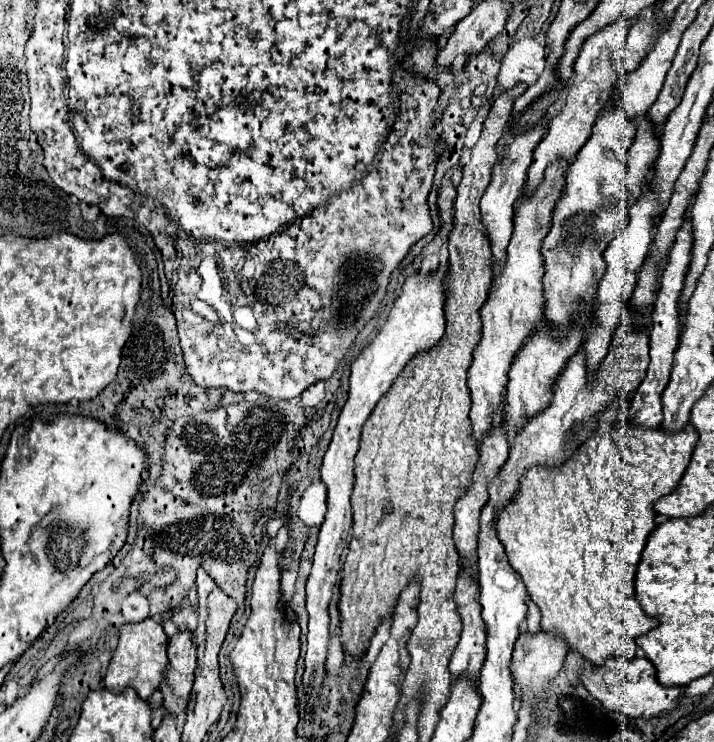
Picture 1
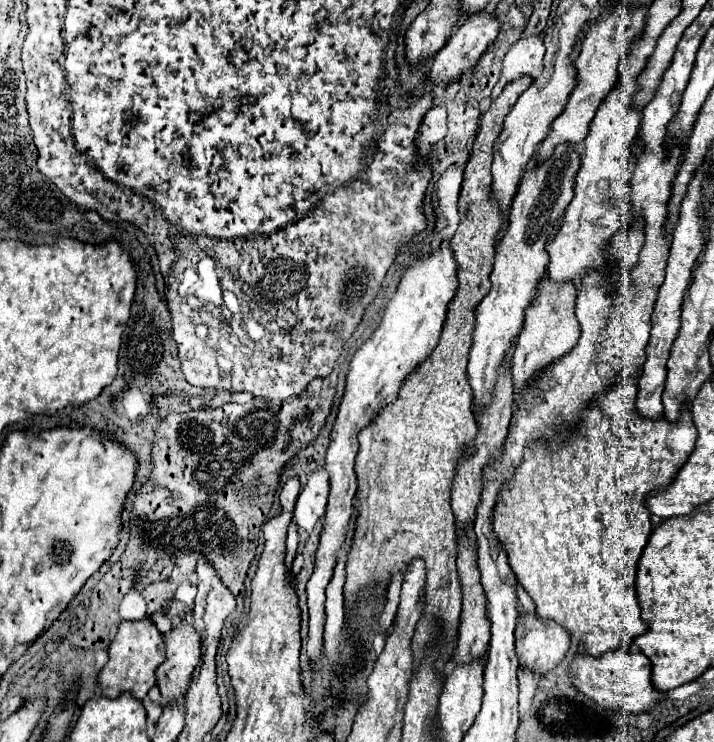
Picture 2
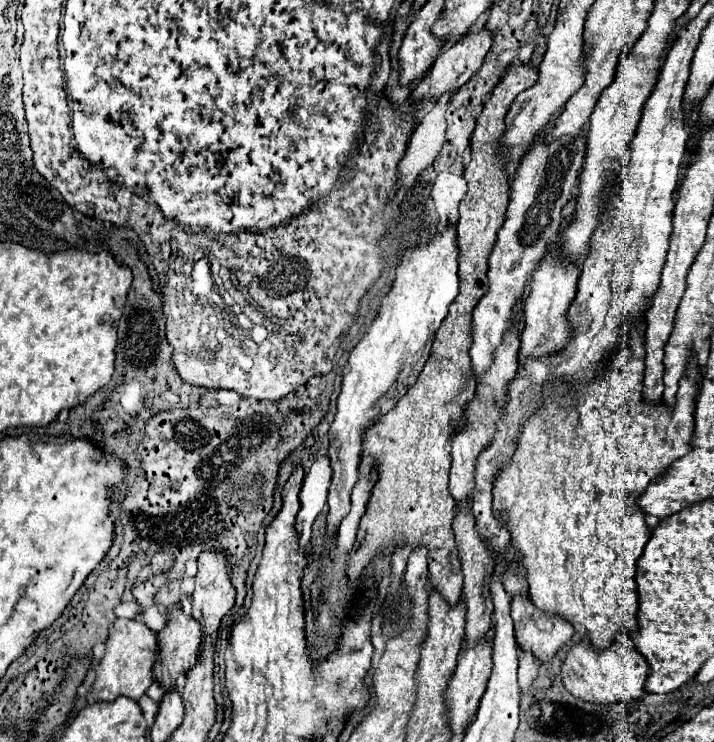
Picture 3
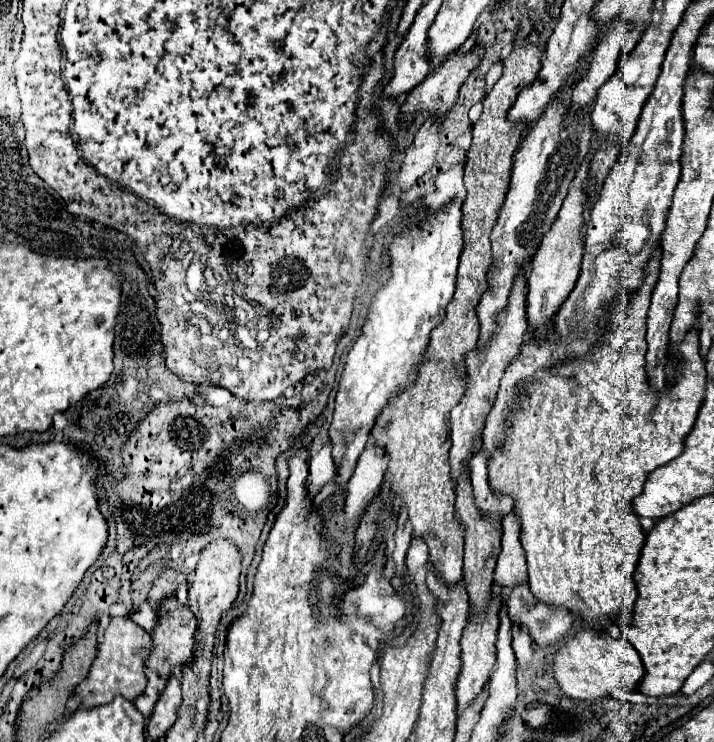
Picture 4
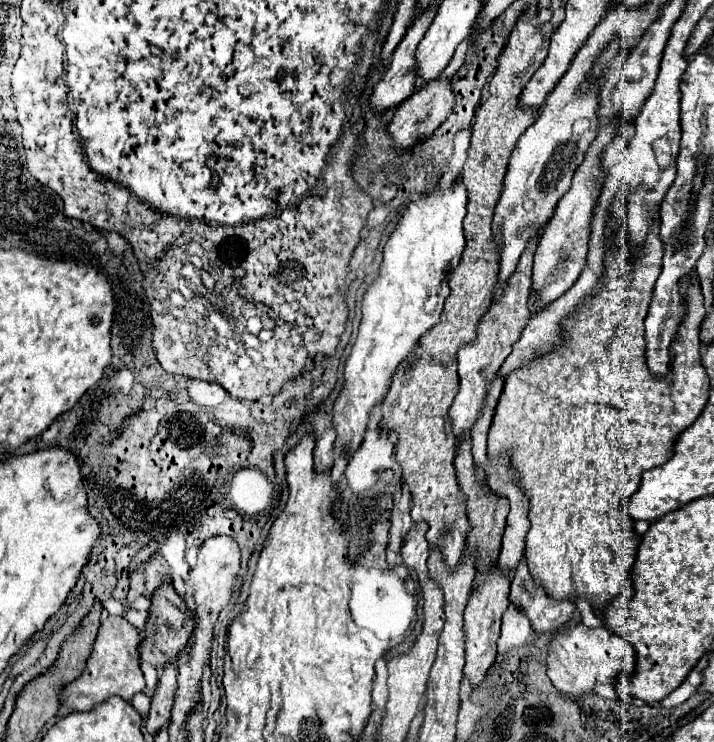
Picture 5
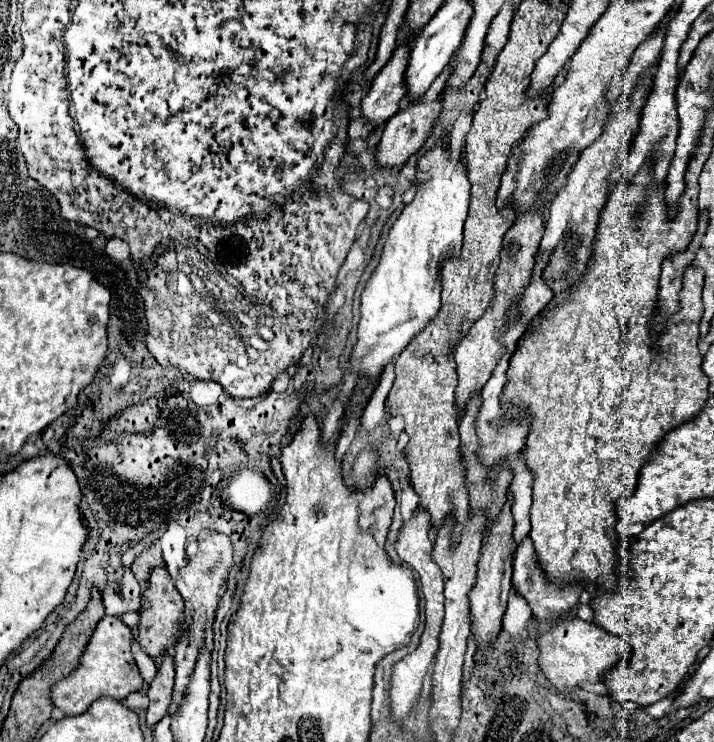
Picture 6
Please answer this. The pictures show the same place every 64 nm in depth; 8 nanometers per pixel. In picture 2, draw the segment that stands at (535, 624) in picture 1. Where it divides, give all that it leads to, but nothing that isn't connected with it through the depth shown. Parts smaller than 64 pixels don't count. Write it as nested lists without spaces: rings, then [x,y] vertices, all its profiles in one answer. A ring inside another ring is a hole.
[[[518,584],[518,602],[520,602],[520,608],[528,614],[534,614],[536,612],[536,604],[530,600],[530,596],[524,592],[524,588]]]

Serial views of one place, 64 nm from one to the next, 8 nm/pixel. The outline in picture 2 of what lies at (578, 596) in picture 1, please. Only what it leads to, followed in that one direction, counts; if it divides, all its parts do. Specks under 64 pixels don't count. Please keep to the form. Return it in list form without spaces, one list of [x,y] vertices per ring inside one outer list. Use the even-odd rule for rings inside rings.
[[[622,376],[614,388],[604,392],[594,404],[590,404],[584,410],[582,428],[578,428],[574,432],[572,440],[560,442],[560,444],[548,444],[548,442],[530,444],[528,452],[524,454],[524,462],[516,470],[508,488],[504,488],[502,494],[498,496],[498,502],[494,508],[494,532],[508,554],[510,568],[514,570],[518,582],[524,586],[524,590],[536,602],[536,614],[542,620],[554,620],[556,624],[566,628],[568,634],[572,636],[572,640],[576,640],[582,646],[584,654],[588,654],[592,658],[600,658],[604,652],[622,648],[624,644],[630,644],[638,634],[644,634],[648,630],[648,624],[640,618],[640,606],[638,606],[638,598],[636,598],[636,590],[634,590],[636,564],[638,564],[642,550],[644,550],[644,546],[650,538],[650,532],[652,532],[652,522],[650,522],[652,514],[646,508],[646,498],[650,496],[652,490],[656,490],[656,488],[664,490],[664,488],[668,488],[668,484],[672,484],[672,480],[674,480],[672,476],[676,476],[678,470],[682,468],[682,464],[688,460],[688,456],[694,450],[694,442],[698,438],[698,430],[696,430],[688,410],[684,410],[684,414],[680,416],[680,420],[676,424],[666,422],[666,418],[648,422],[646,418],[638,416],[634,402],[636,402],[636,380]]]

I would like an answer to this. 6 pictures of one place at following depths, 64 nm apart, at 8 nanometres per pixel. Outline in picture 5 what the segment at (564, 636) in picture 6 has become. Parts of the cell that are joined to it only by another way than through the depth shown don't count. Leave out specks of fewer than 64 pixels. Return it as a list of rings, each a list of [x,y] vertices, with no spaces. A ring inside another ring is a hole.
[[[584,624],[570,626],[550,642],[548,650],[548,678],[552,684],[568,696],[584,696],[592,694],[596,686],[602,682],[616,684],[622,674],[636,672],[636,652],[634,648],[616,632],[608,632],[606,628],[586,628]]]

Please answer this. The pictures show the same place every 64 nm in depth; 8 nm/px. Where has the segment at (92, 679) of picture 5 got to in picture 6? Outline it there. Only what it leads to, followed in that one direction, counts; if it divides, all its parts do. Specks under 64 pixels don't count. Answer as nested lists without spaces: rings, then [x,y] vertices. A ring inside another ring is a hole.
[[[104,616],[96,632],[92,634],[92,640],[88,642],[84,656],[80,658],[80,668],[76,668],[76,672],[72,672],[68,680],[60,680],[54,684],[52,688],[54,706],[64,710],[66,716],[76,716],[86,712],[90,704],[102,696],[124,700],[128,694],[138,692],[144,680],[140,676],[140,670],[134,662],[134,654],[130,650],[132,642],[134,642],[132,630],[118,616]]]

